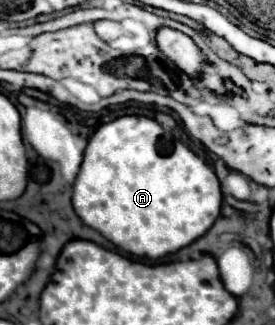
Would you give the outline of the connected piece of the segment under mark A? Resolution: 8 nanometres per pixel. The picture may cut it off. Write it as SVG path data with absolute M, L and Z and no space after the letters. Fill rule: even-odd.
M125 115L101 125L85 149L81 171L73 183L73 209L81 221L97 229L123 251L159 259L187 247L207 233L221 211L221 186L215 171L187 145L173 139L155 119Z

